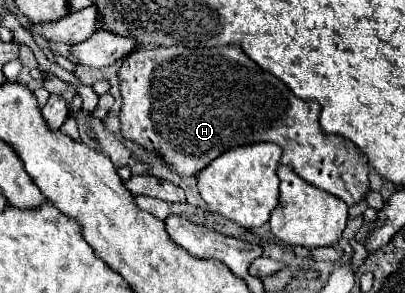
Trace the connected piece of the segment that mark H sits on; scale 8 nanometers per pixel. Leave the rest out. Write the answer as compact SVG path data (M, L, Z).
M171 46L133 50L119 68L119 90L123 98L119 112L123 138L161 158L169 170L179 176L195 176L211 160L231 148L253 142L273 142L283 150L281 164L291 166L305 182L341 198L349 206L359 202L369 190L367 160L359 156L357 148L349 140L321 132L319 104L293 96L281 80L263 72L239 46L195 50Z

